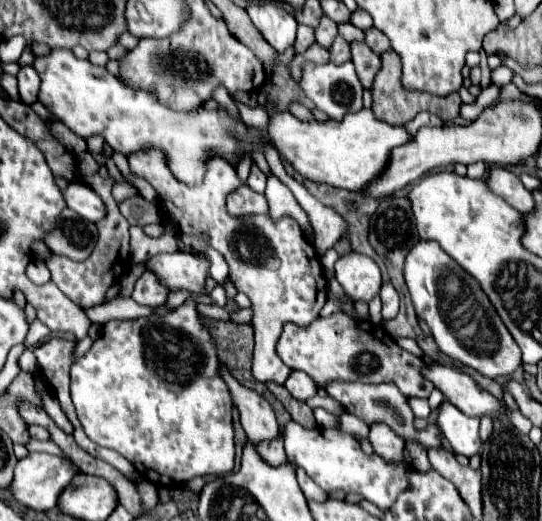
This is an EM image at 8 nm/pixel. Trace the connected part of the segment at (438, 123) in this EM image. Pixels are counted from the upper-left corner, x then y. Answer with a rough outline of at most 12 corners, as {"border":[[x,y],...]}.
{"border":[[418,113],[404,127],[416,135],[420,127],[442,127],[444,121],[432,113]]}

